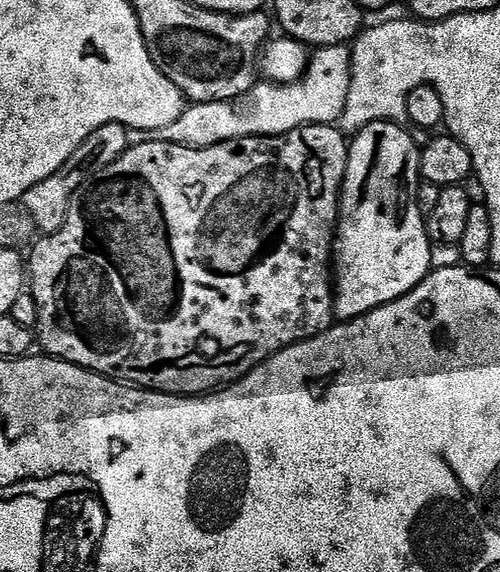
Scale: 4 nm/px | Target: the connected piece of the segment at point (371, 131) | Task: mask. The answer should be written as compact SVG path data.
M375 120L373 124L367 124L361 132L351 137L348 145L348 161L344 171L344 182L340 185L340 214L336 225L336 239L334 241L334 316L337 321L343 322L353 320L359 316L365 316L376 308L386 306L398 298L402 298L410 290L419 286L428 273L433 271L432 267L432 241L428 238L428 226L426 217L420 213L418 206L418 190L422 183L420 175L420 150L421 145L412 141L413 133L407 127L396 122L387 120Z

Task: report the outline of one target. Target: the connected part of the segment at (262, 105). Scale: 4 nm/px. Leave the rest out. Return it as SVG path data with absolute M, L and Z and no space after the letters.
M339 44L317 48L311 53L308 69L293 84L260 82L247 96L233 102L189 103L178 122L162 126L158 130L143 132L128 129L129 145L154 142L170 142L187 148L209 148L227 140L241 140L247 136L281 136L290 130L298 130L307 124L335 125L346 106L352 77L352 49Z

